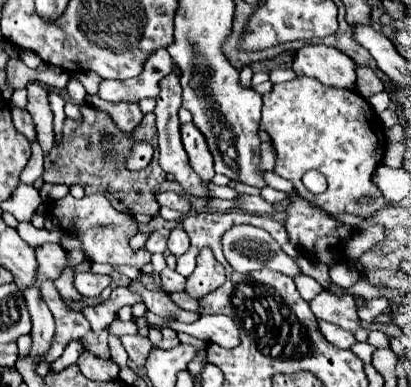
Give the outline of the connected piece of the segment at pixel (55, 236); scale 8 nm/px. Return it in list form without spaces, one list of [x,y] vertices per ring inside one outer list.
[[[19,223],[17,225],[17,233],[31,245],[31,247],[39,247],[43,243],[59,243],[61,239],[61,229],[35,229],[31,223]]]

